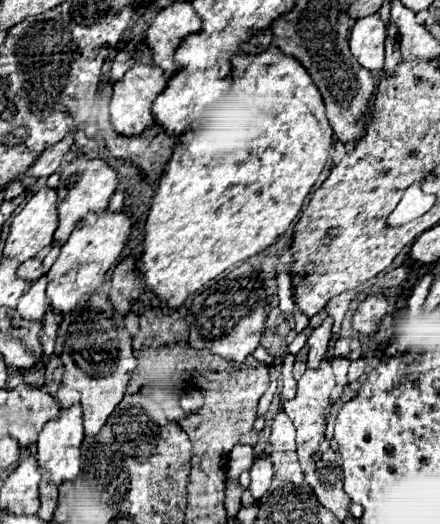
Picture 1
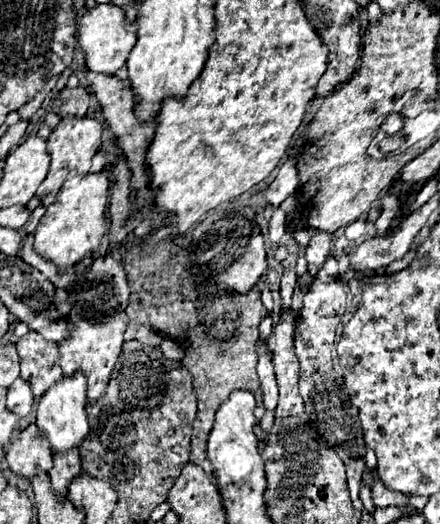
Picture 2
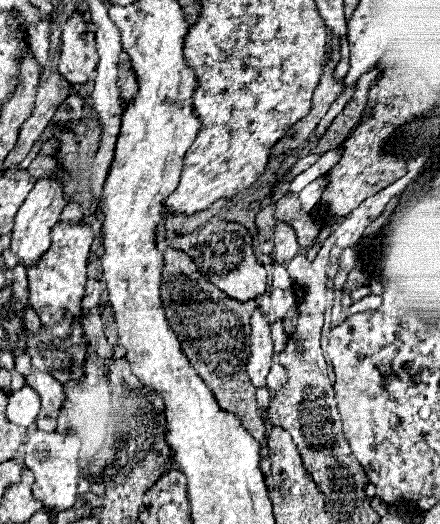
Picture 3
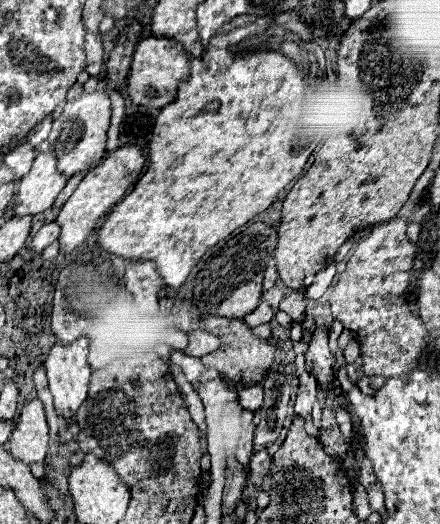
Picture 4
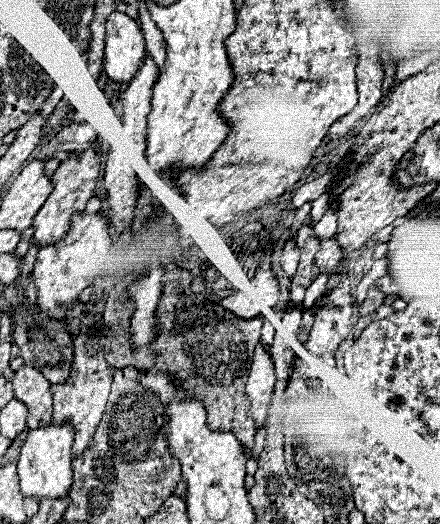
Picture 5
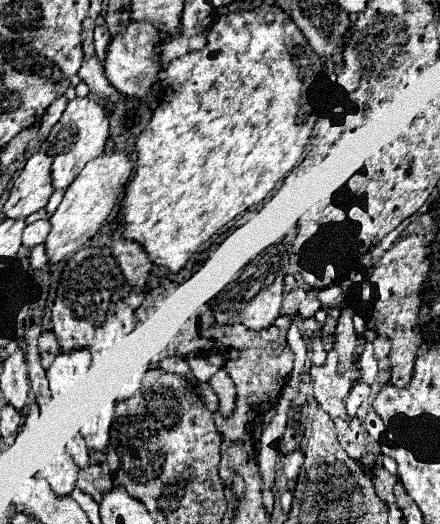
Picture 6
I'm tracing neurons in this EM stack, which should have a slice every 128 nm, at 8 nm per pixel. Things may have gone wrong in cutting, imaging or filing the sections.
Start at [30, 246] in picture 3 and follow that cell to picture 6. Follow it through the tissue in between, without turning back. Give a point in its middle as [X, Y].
[80, 138]

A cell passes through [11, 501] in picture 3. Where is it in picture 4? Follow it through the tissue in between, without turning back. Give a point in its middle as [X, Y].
[30, 441]

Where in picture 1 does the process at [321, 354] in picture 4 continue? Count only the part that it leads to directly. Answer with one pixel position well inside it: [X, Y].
[318, 341]

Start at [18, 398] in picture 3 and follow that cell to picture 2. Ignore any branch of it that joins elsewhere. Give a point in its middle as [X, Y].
[21, 395]

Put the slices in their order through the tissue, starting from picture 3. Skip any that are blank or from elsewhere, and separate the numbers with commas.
3, 5, 2, 1, 6, 4

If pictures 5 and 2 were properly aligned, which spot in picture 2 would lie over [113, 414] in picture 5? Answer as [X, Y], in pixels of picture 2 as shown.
[123, 380]

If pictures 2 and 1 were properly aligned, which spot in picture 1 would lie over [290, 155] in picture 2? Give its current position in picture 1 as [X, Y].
[297, 221]

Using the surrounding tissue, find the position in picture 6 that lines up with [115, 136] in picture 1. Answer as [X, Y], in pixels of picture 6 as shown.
[99, 97]

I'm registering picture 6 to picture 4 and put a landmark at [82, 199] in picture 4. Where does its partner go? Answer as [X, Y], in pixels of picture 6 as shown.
[82, 194]

